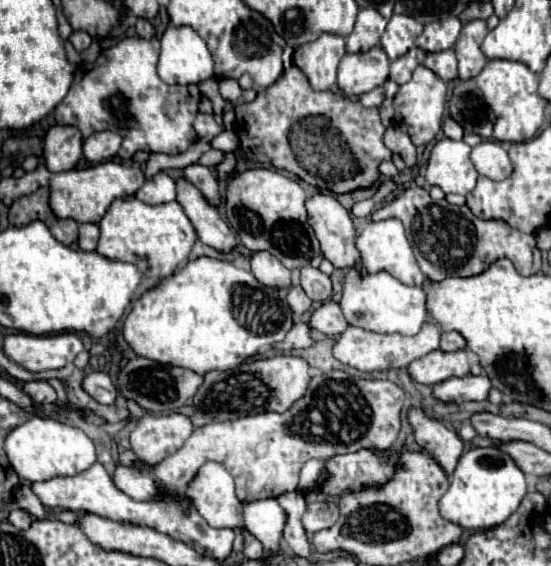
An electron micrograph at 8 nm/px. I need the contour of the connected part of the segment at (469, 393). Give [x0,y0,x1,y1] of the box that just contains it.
[433,376,491,402]

